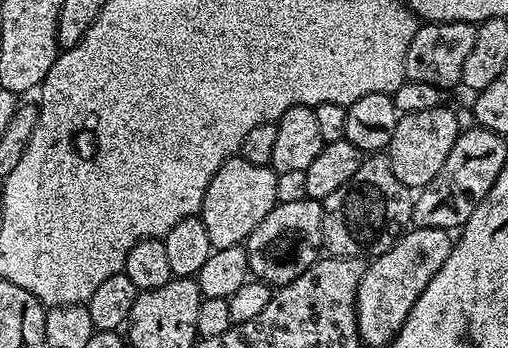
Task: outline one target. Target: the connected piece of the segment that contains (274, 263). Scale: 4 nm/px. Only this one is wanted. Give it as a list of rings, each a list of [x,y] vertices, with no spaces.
[[[298,196],[290,202],[278,201],[267,216],[263,216],[263,224],[251,232],[251,236],[243,243],[249,261],[249,272],[254,279],[268,282],[270,286],[286,286],[291,284],[311,264],[323,254],[323,212],[321,202],[316,198]]]

